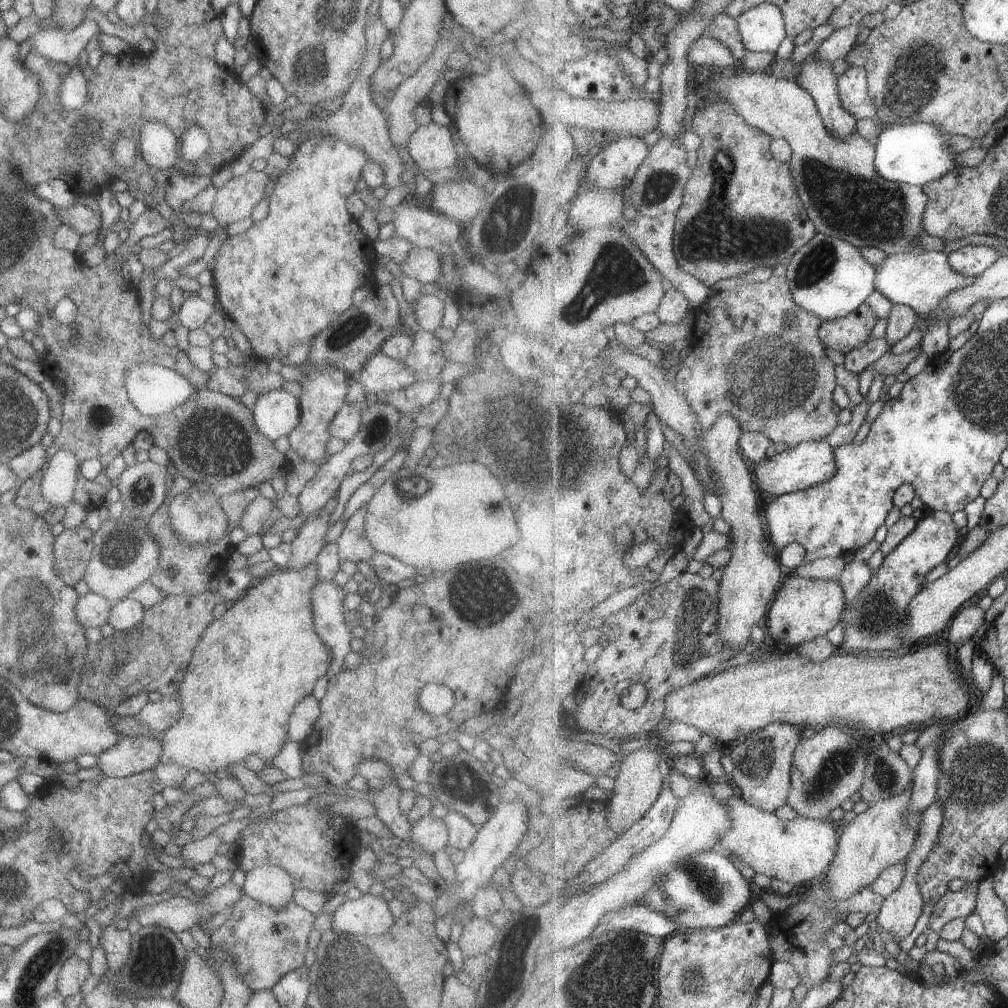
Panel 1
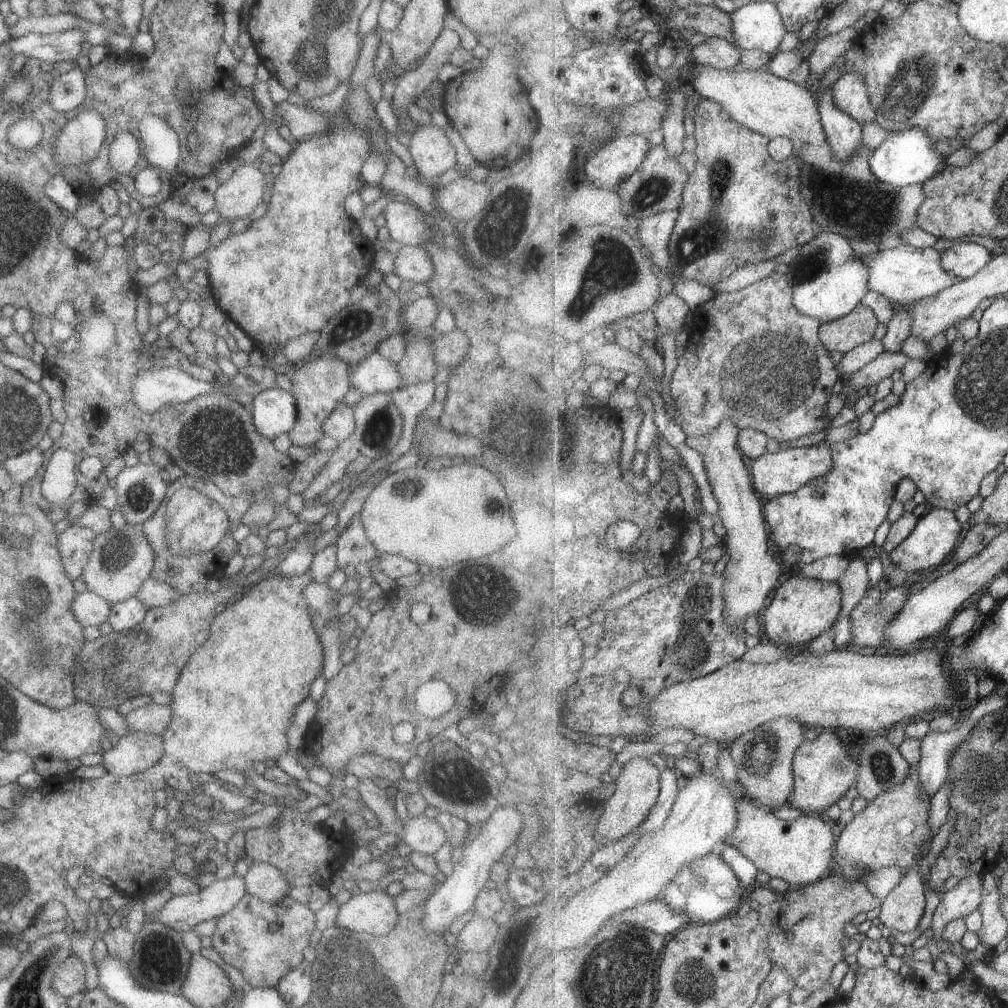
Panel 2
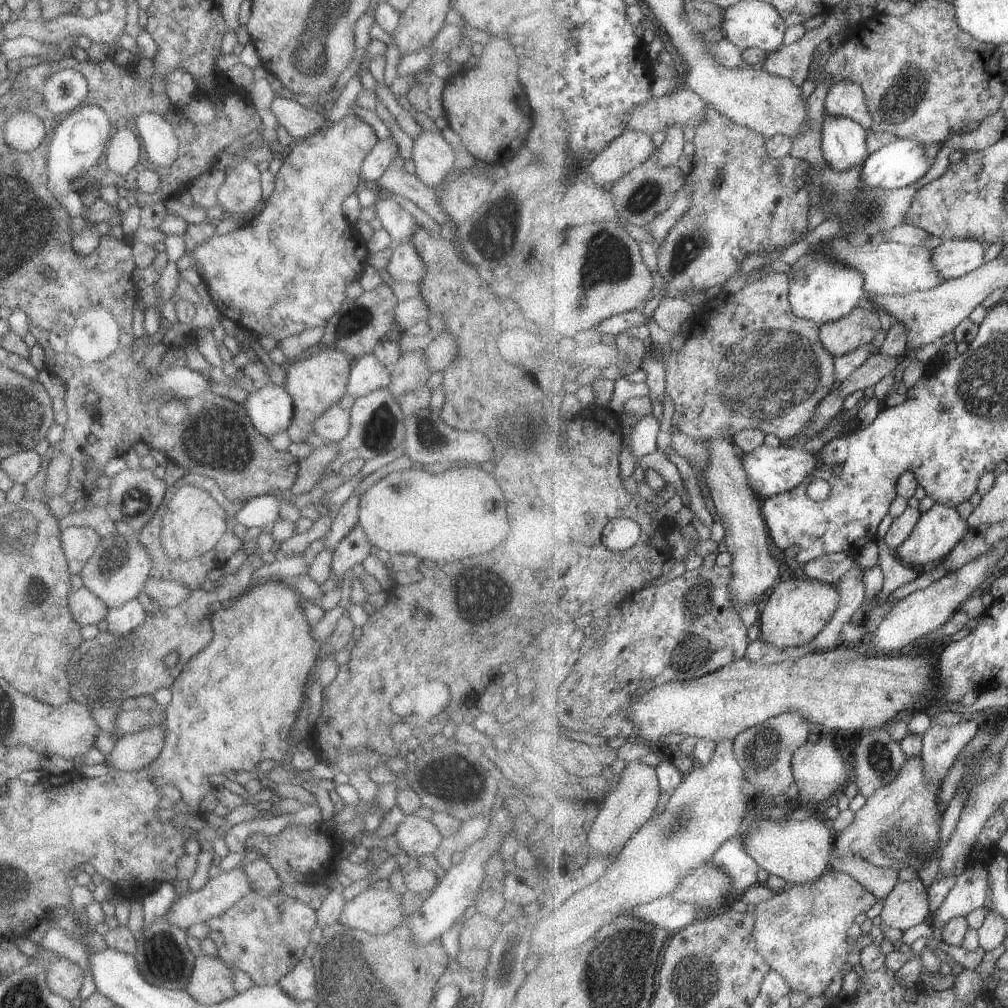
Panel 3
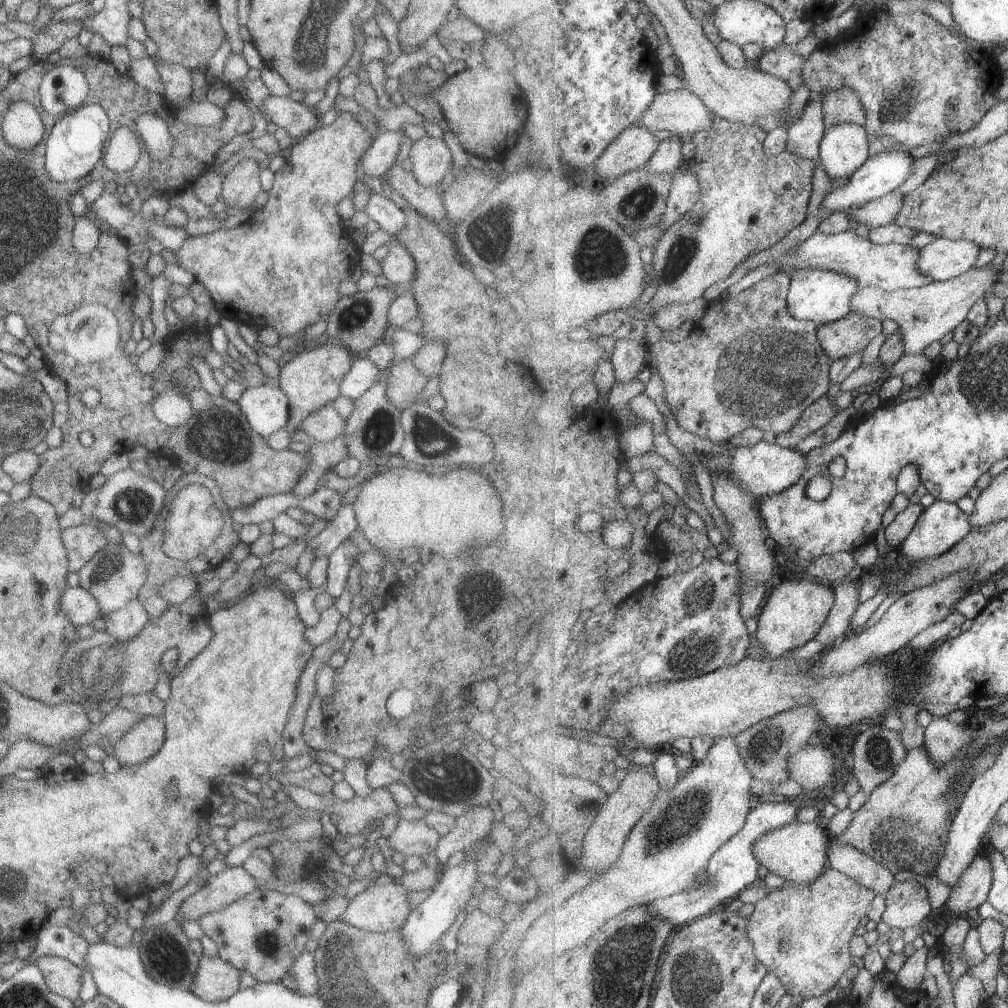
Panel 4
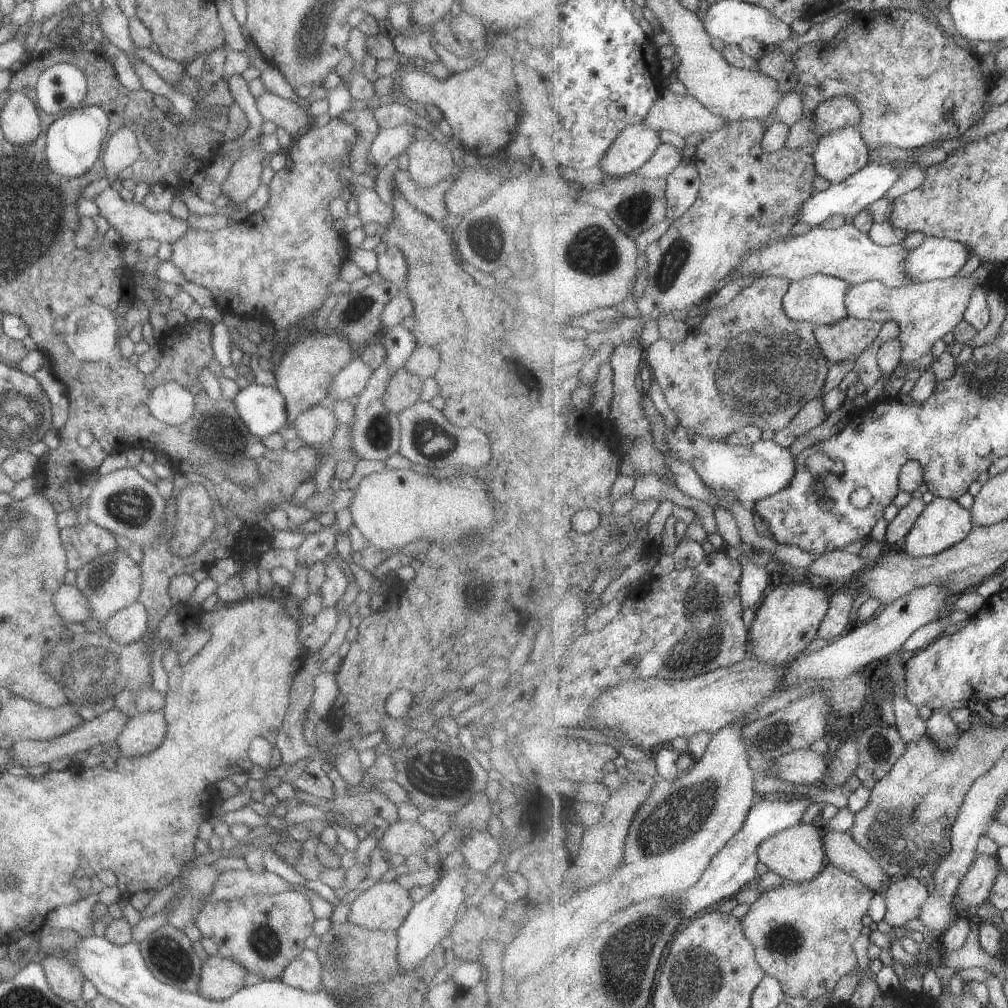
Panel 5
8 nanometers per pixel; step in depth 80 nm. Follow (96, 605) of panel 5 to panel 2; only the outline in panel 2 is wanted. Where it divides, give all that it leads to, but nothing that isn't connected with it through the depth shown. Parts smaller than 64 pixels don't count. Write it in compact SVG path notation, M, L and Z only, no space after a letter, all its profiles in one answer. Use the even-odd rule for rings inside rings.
M142 524L129 525L125 528L111 528L97 533L93 537L92 551L80 574L86 590L95 593L111 604L134 596L139 585L152 576L154 550L142 533Z

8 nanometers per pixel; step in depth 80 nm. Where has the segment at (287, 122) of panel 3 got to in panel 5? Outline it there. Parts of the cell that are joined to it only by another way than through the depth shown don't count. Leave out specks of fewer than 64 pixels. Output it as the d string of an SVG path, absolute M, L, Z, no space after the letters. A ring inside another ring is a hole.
M263 91L254 99L256 109L261 118L270 120L276 127L281 127L290 135L297 134L309 124L310 116L304 105L295 101Z

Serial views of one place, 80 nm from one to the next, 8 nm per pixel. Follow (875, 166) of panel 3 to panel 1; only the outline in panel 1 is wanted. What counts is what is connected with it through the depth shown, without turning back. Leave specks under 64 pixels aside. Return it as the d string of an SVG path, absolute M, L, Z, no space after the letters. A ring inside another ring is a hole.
M931 123L891 124L883 126L876 149L876 169L887 181L904 185L924 187L930 182L941 180L946 174L955 170L956 153L951 150L952 138L944 135L940 126Z

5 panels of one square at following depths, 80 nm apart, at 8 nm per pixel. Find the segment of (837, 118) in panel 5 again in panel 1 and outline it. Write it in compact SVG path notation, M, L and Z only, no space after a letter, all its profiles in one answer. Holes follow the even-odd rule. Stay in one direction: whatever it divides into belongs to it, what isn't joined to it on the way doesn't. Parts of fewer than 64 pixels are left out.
M849 67L838 78L843 106L859 119L877 119L878 106L870 95L868 72L861 67Z

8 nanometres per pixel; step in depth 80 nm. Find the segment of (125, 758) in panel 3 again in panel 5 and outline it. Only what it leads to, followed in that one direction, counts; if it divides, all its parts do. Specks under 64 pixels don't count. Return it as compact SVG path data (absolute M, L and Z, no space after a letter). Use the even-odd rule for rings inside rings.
M162 709L134 714L127 719L114 740L118 754L123 757L146 755L159 746L165 731Z

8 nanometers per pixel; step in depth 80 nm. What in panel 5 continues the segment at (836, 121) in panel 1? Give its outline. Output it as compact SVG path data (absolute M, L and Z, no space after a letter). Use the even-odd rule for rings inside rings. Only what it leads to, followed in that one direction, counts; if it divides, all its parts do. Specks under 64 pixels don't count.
M845 127L824 134L813 158L818 174L837 184L865 168L871 161L870 149L858 127Z

